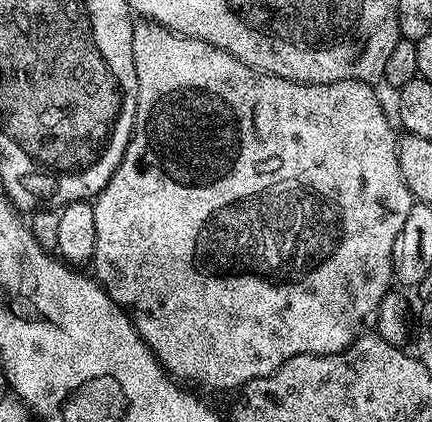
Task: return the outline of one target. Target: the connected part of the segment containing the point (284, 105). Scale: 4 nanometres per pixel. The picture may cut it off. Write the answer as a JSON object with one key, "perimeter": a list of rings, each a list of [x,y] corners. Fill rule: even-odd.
{"perimeter":[[[141,18],[141,19],[138,19],[138,20],[137,20],[137,21],[136,21],[136,23],[134,23],[134,25],[133,25],[133,41],[132,41],[132,42],[131,42],[131,50],[132,50],[132,51],[133,51],[133,61],[134,61],[134,62],[135,62],[135,78],[136,78],[136,79],[137,79],[137,113],[136,113],[136,114],[135,114],[135,122],[134,122],[134,123],[133,123],[133,133],[132,133],[132,134],[131,134],[131,138],[130,138],[130,139],[129,139],[129,145],[128,145],[128,146],[127,146],[127,150],[126,150],[126,151],[125,151],[125,153],[124,153],[124,154],[123,154],[123,158],[122,158],[122,159],[121,159],[121,161],[120,161],[120,162],[119,162],[119,166],[118,166],[118,167],[117,167],[117,169],[116,169],[116,170],[115,170],[115,174],[111,174],[111,182],[107,182],[107,186],[106,186],[106,187],[105,187],[105,189],[103,189],[103,190],[102,190],[102,192],[101,192],[101,193],[100,193],[100,194],[98,194],[98,195],[97,195],[97,196],[96,196],[96,197],[95,197],[95,199],[94,199],[94,200],[93,200],[93,201],[92,201],[92,206],[93,206],[93,213],[94,213],[94,214],[95,214],[95,250],[94,250],[94,251],[93,251],[93,258],[92,258],[92,261],[91,261],[91,267],[93,267],[93,269],[91,269],[91,272],[92,272],[92,275],[93,275],[93,276],[94,276],[94,277],[95,277],[95,279],[96,279],[96,281],[97,281],[97,283],[98,283],[98,284],[100,284],[100,285],[101,285],[101,287],[102,287],[102,288],[104,288],[104,289],[105,289],[105,292],[106,292],[106,293],[107,293],[107,294],[108,294],[108,295],[109,295],[109,297],[110,297],[110,298],[111,298],[111,299],[112,299],[112,300],[114,300],[114,302],[116,302],[116,304],[117,304],[117,305],[118,305],[118,306],[119,306],[119,307],[121,307],[121,308],[123,308],[123,309],[124,309],[124,310],[125,310],[125,313],[127,313],[127,315],[128,315],[128,316],[129,316],[129,319],[130,319],[130,320],[132,320],[132,322],[133,322],[133,324],[134,324],[134,325],[135,325],[135,327],[136,327],[136,328],[137,328],[137,333],[138,333],[138,334],[140,334],[140,335],[141,335],[141,336],[142,336],[142,338],[143,338],[143,339],[144,339],[144,340],[145,340],[145,341],[146,341],[146,342],[147,342],[147,346],[148,346],[148,347],[149,347],[149,348],[150,348],[150,350],[151,350],[151,351],[153,351],[153,352],[154,352],[154,354],[155,354],[155,355],[156,355],[156,356],[157,356],[157,361],[158,361],[158,362],[160,362],[160,363],[161,363],[161,364],[162,364],[162,365],[163,365],[163,367],[165,367],[165,371],[166,371],[166,372],[168,372],[168,373],[169,373],[169,375],[170,375],[170,376],[172,376],[172,377],[174,377],[174,378],[176,378],[176,379],[177,379],[177,380],[178,380],[178,381],[181,381],[181,382],[189,382],[189,381],[185,381],[185,380],[194,380],[194,382],[195,382],[195,383],[197,383],[197,384],[202,384],[202,386],[203,386],[203,387],[205,387],[205,388],[234,388],[234,390],[240,390],[240,389],[242,389],[242,388],[244,388],[244,387],[245,387],[245,385],[247,385],[247,384],[249,384],[249,383],[250,383],[250,382],[252,382],[252,381],[253,381],[253,380],[254,380],[254,379],[255,379],[255,378],[263,378],[263,377],[264,377],[264,376],[266,376],[266,375],[267,375],[267,374],[271,374],[271,373],[272,373],[272,372],[274,372],[274,371],[275,371],[275,370],[279,370],[279,366],[283,366],[283,362],[287,362],[287,361],[288,361],[288,360],[290,360],[290,359],[291,359],[291,358],[295,358],[295,357],[296,357],[296,356],[302,356],[302,355],[303,355],[303,354],[315,354],[315,355],[316,355],[316,356],[326,356],[326,355],[327,355],[327,354],[335,354],[335,353],[336,353],[336,352],[341,352],[341,351],[343,351],[343,349],[345,349],[345,347],[347,347],[347,345],[349,345],[349,344],[352,344],[352,343],[353,343],[353,341],[354,341],[354,340],[356,340],[356,339],[357,339],[357,337],[358,337],[358,336],[360,336],[360,335],[362,335],[362,334],[365,334],[365,333],[368,333],[368,332],[369,332],[369,331],[370,331],[370,329],[372,329],[372,328],[373,328],[373,327],[374,327],[374,325],[376,325],[376,323],[377,323],[377,311],[378,311],[378,310],[379,310],[379,302],[383,302],[383,298],[384,298],[384,297],[385,297],[385,296],[386,296],[386,294],[388,294],[388,293],[389,293],[389,292],[390,292],[390,290],[391,290],[391,285],[392,285],[392,284],[393,284],[393,283],[394,283],[394,280],[395,280],[395,277],[394,277],[394,274],[393,274],[393,251],[394,251],[394,250],[395,250],[395,238],[399,238],[399,230],[403,230],[403,222],[407,222],[407,214],[411,214],[411,206],[412,206],[412,205],[413,205],[413,204],[414,204],[414,202],[415,202],[415,201],[414,201],[414,199],[413,199],[413,195],[412,195],[412,194],[411,194],[411,193],[410,193],[410,192],[409,192],[409,191],[408,191],[408,190],[407,190],[407,182],[403,182],[403,174],[402,174],[402,173],[401,173],[401,171],[400,171],[400,170],[399,170],[399,136],[398,136],[398,133],[396,133],[396,134],[395,134],[395,133],[393,133],[393,124],[394,124],[394,121],[393,121],[393,120],[392,120],[392,119],[391,119],[391,116],[390,116],[390,120],[391,120],[391,121],[389,121],[389,116],[388,116],[388,114],[387,114],[387,113],[385,113],[385,108],[384,108],[384,106],[383,106],[383,105],[381,105],[381,100],[380,100],[380,98],[379,98],[379,97],[377,97],[377,92],[376,92],[376,91],[377,91],[377,90],[378,90],[378,89],[377,89],[377,88],[376,88],[376,87],[374,87],[374,85],[371,85],[371,84],[364,84],[364,83],[363,83],[363,82],[359,82],[359,81],[358,81],[358,80],[344,80],[344,81],[343,81],[343,82],[331,82],[331,83],[330,83],[330,84],[296,84],[296,82],[294,82],[294,80],[284,80],[284,79],[283,79],[283,78],[279,78],[279,77],[278,77],[278,76],[269,76],[269,75],[268,75],[268,74],[267,74],[267,73],[266,73],[266,72],[257,72],[257,71],[255,71],[255,69],[254,69],[254,68],[249,68],[249,67],[247,67],[247,66],[246,66],[246,64],[244,64],[244,63],[243,63],[243,62],[239,62],[239,58],[235,58],[235,57],[234,57],[234,56],[232,56],[232,55],[231,55],[231,54],[227,54],[227,53],[226,53],[226,52],[224,52],[224,51],[223,51],[223,50],[219,50],[219,49],[218,49],[218,48],[216,48],[216,47],[215,47],[215,46],[211,46],[211,45],[210,45],[210,44],[208,44],[208,43],[207,43],[207,42],[203,42],[203,41],[202,41],[202,40],[200,40],[200,39],[199,39],[199,38],[191,38],[191,37],[190,37],[190,36],[181,36],[181,35],[179,35],[179,33],[177,33],[177,32],[171,32],[171,31],[169,31],[169,29],[167,29],[167,28],[164,28],[164,27],[163,27],[163,26],[162,26],[162,24],[157,24],[157,23],[155,23],[155,21],[153,21],[153,20],[147,20],[147,19],[144,19],[144,18]]]}

